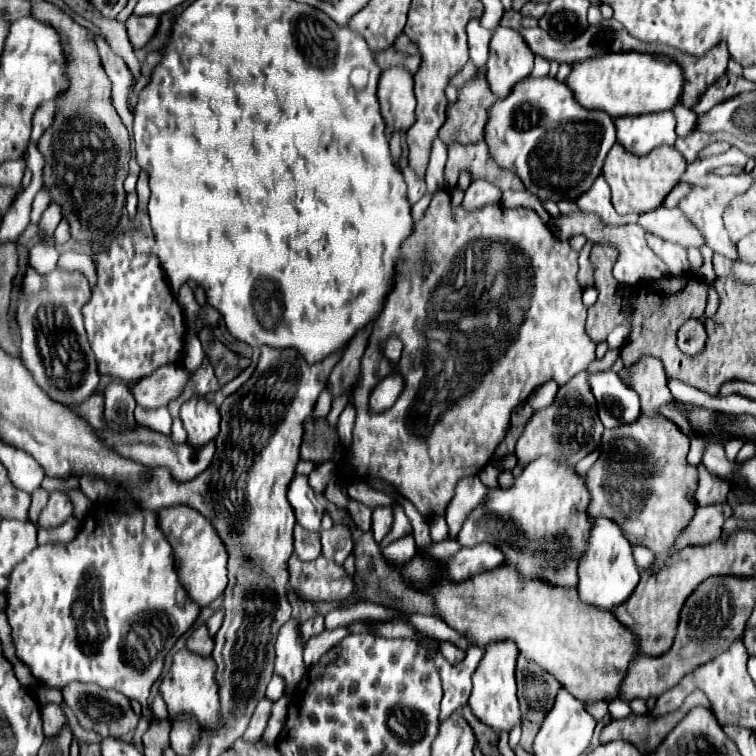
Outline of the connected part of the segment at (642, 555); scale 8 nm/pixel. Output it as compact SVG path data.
M633 545L633 555L636 561L637 566L640 570L647 570L650 568L650 551L644 547L639 545Z

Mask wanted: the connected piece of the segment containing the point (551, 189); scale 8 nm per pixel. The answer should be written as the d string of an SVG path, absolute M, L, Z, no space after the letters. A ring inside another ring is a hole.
M524 78L514 86L508 98L496 100L496 104L488 110L486 124L486 144L496 160L496 164L504 170L516 170L522 182L528 182L528 190L536 194L540 200L562 200L562 198L578 198L582 190L592 186L592 182L600 176L604 158L608 150L616 142L616 126L610 114L602 110L588 110L580 106L574 98L574 92L558 82L556 78Z

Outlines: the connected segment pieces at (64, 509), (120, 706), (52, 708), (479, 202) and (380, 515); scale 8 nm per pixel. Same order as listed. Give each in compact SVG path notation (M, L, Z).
M52 492L48 498L46 508L42 510L38 518L38 526L42 528L54 528L64 524L72 516L72 504L64 492Z
M72 682L66 688L62 688L62 698L64 698L64 704L76 714L80 726L86 730L94 730L100 736L120 738L126 732L134 730L138 724L138 716L134 714L130 700L124 694L118 694L116 690L104 690L96 684Z
M45 705L41 707L43 731L46 737L53 736L53 729L61 729L61 723L66 723L66 716L58 705Z
M474 180L464 194L462 206L466 210L478 210L490 202L500 202L500 198L502 198L500 188L492 186L490 182L484 182L484 180Z
M382 506L382 508L376 508L372 512L372 534L374 534L376 542L382 542L382 538L390 532L392 522L394 522L392 508L384 508Z

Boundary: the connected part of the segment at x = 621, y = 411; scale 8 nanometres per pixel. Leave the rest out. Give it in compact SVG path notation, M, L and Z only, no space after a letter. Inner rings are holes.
M616 372L592 374L588 386L592 386L598 416L606 428L616 428L636 420L636 406L640 406L640 398L618 378Z

